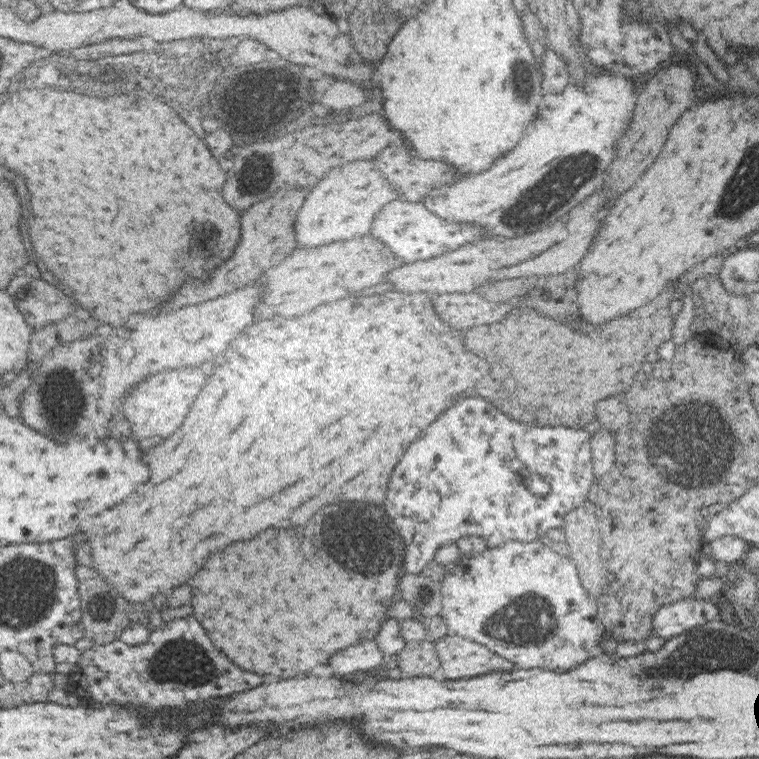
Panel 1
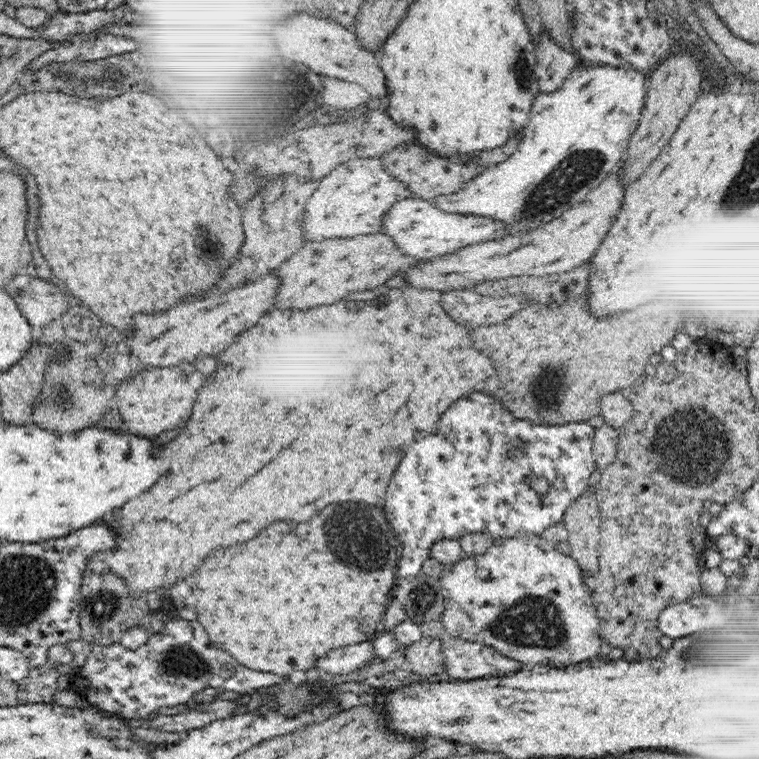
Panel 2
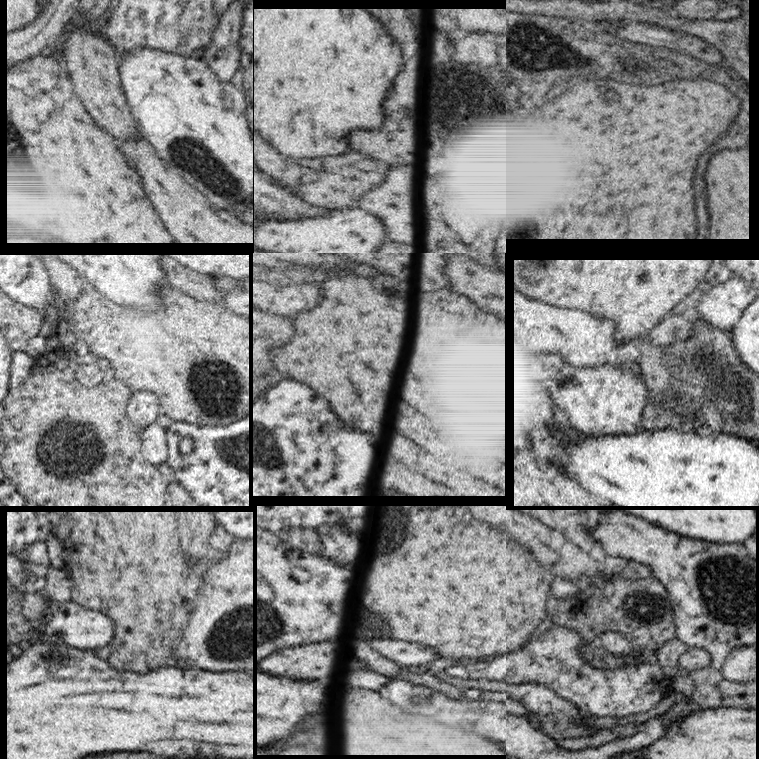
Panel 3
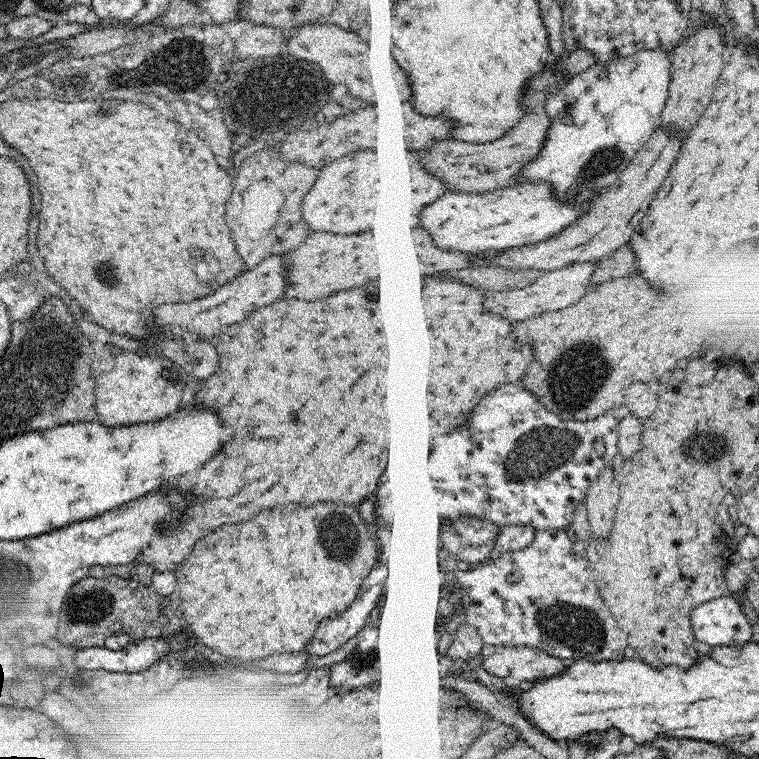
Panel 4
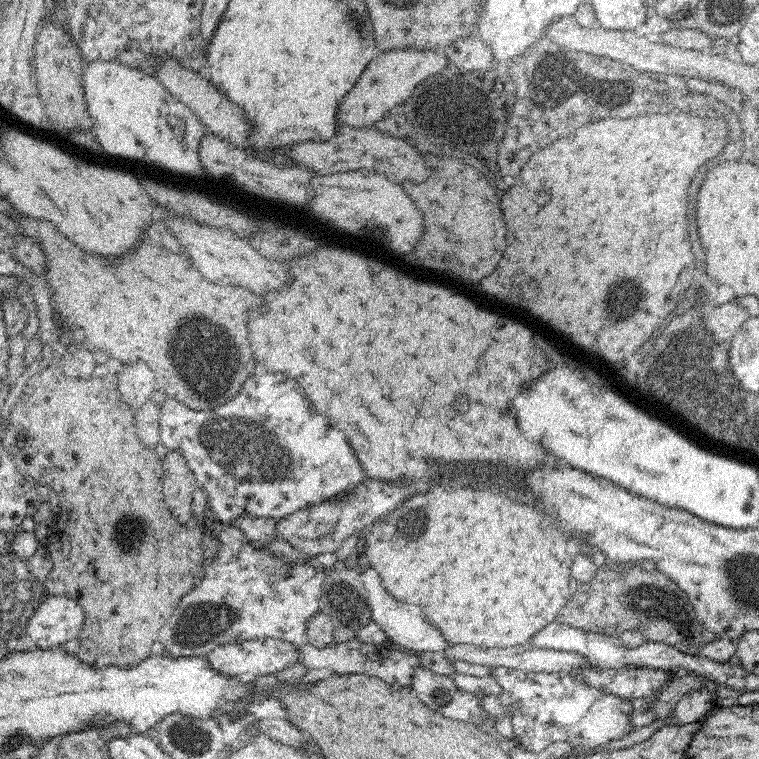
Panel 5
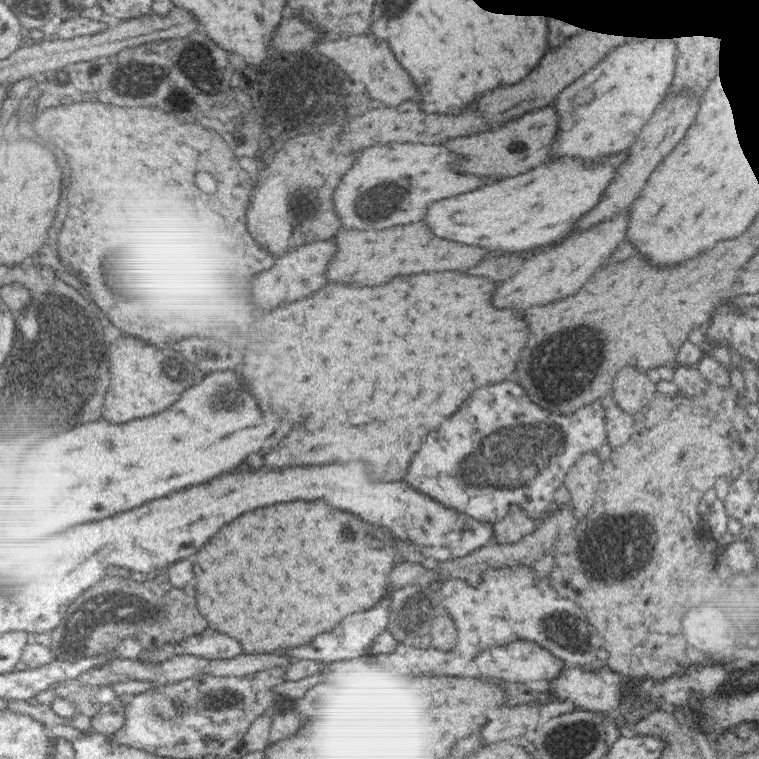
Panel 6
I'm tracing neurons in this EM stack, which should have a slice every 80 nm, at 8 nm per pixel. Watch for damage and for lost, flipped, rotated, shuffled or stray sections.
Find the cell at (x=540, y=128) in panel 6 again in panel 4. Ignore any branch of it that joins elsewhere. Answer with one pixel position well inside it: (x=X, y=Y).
(x=466, y=168)

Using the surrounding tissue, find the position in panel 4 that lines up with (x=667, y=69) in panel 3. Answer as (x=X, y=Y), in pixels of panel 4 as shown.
(x=49, y=86)

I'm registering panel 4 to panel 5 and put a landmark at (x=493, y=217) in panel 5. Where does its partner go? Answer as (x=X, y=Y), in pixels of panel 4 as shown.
(x=241, y=197)

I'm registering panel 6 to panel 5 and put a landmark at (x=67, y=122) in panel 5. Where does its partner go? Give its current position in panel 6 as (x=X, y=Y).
(x=682, y=102)

